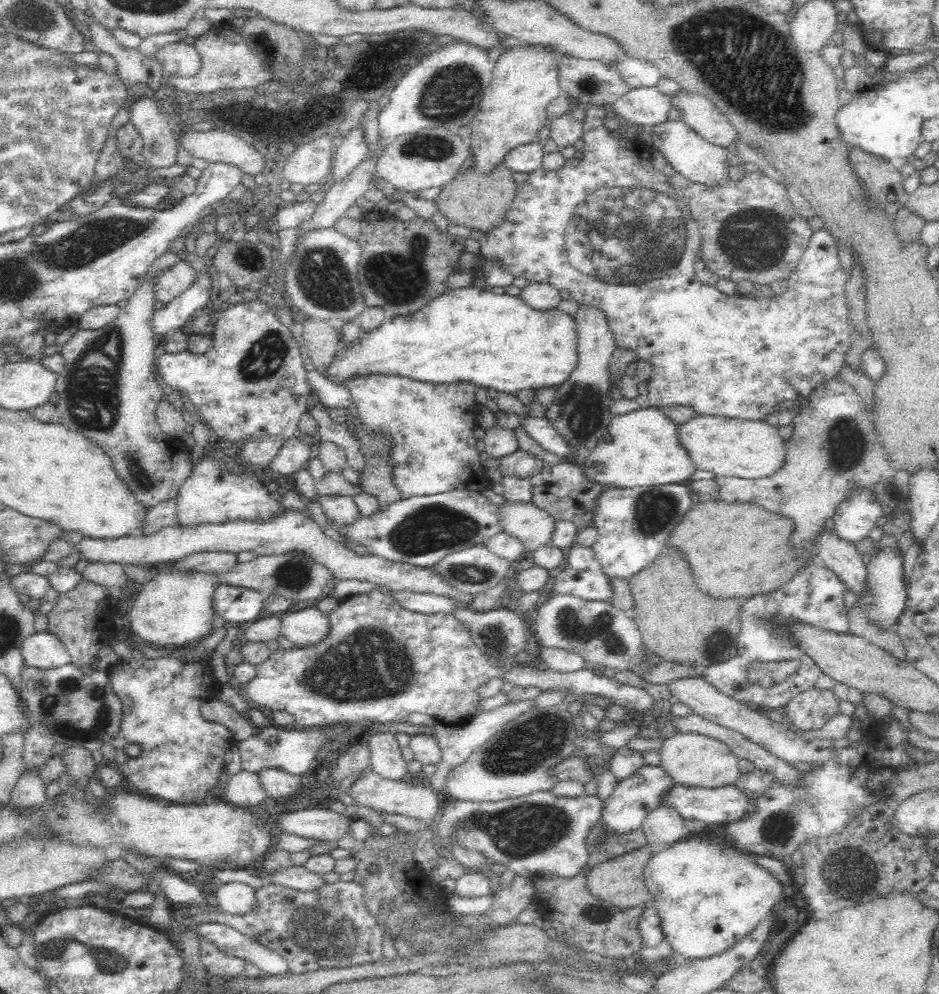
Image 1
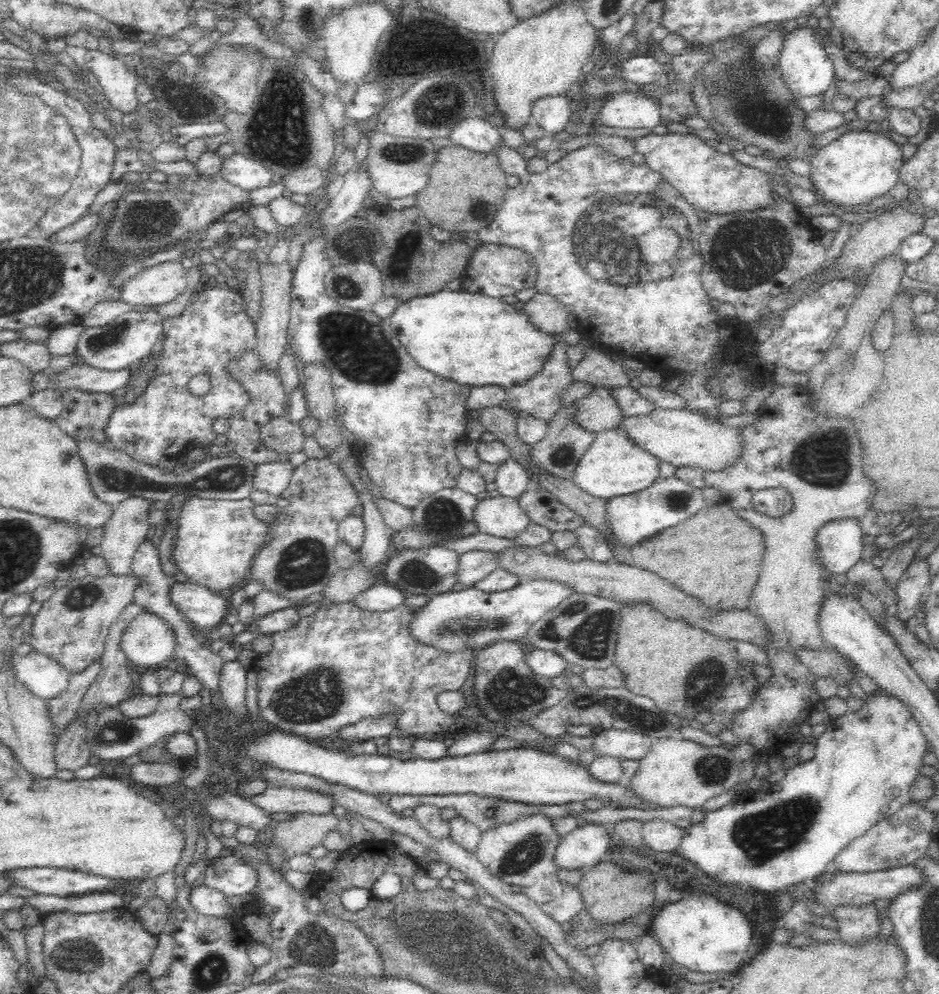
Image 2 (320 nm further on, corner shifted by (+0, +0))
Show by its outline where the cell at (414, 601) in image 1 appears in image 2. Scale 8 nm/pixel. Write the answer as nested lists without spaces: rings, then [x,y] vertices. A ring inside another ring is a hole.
[[[383,580],[362,592],[362,595],[357,597],[354,602],[359,608],[384,612],[405,605],[407,596],[404,590]]]

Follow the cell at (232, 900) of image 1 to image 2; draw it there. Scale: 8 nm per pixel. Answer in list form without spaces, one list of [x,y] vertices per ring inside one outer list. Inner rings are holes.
[[[205,884],[191,890],[190,903],[200,914],[214,918],[224,918],[236,912],[236,907],[230,904],[228,895]]]

